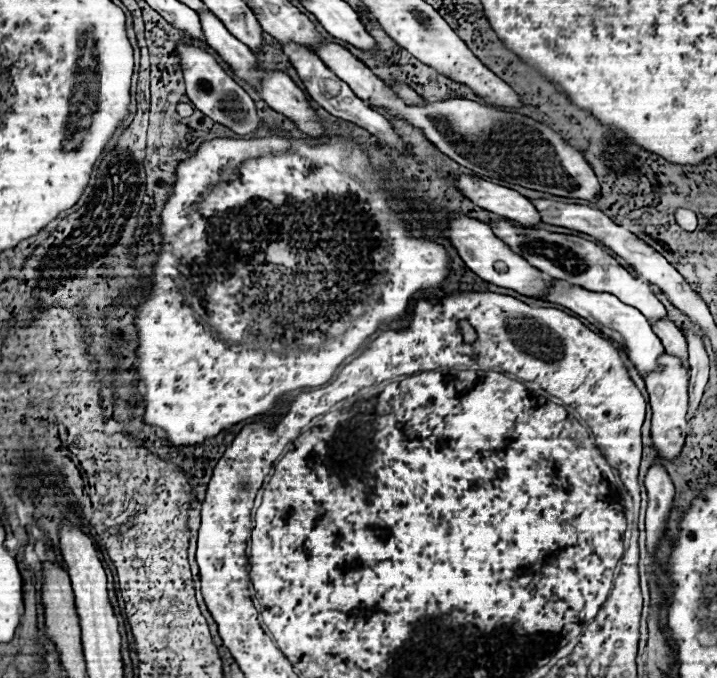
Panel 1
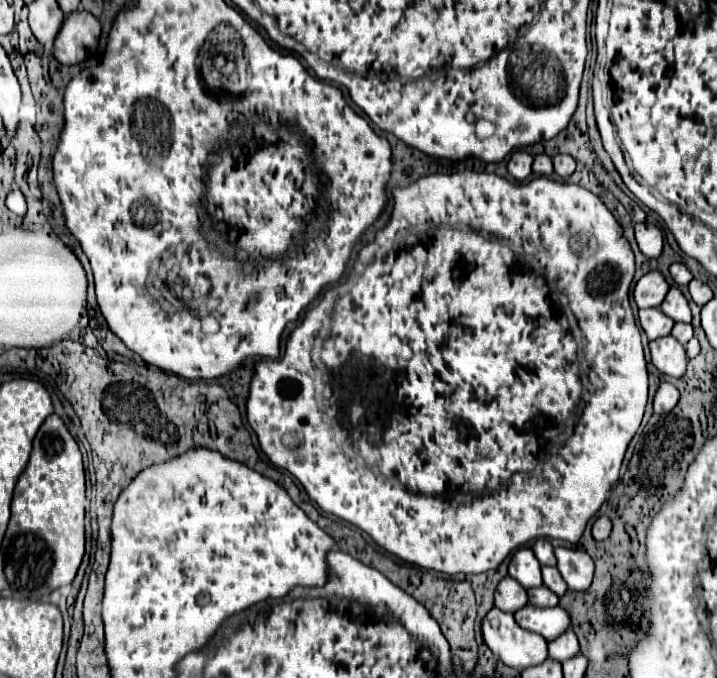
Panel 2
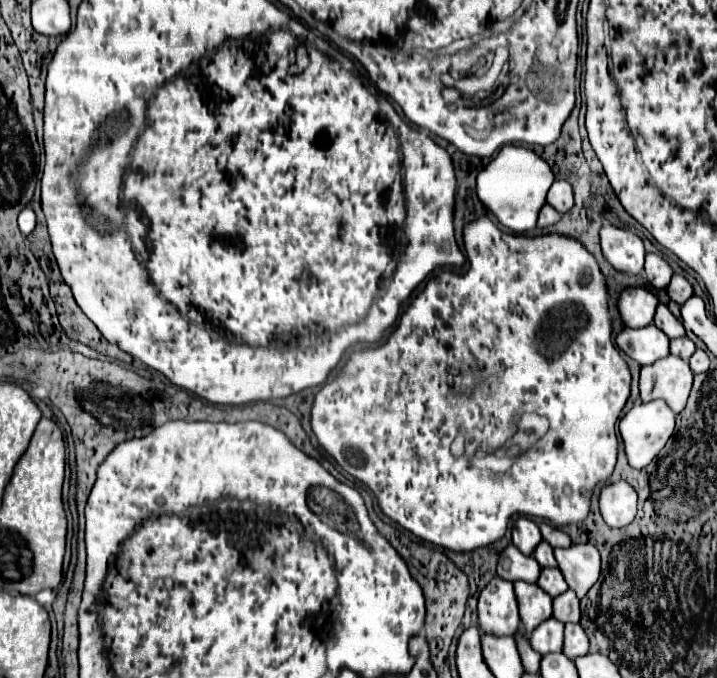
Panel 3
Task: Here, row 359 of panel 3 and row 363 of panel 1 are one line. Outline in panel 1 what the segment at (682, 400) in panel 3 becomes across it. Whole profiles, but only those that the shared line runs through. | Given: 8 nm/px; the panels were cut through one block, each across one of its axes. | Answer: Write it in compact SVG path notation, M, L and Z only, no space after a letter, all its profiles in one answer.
M662 354L660 362L664 366L662 372L652 372L648 374L646 380L646 390L650 396L650 406L652 406L652 444L658 452L658 458L662 460L676 460L678 454L682 452L684 438L686 438L686 428L688 428L688 372L682 368L682 362L676 356Z

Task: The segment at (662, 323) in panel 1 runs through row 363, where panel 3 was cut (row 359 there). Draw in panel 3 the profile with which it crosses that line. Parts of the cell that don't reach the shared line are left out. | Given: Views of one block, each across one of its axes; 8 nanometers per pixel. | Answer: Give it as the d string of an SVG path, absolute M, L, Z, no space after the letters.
M678 338L678 340L670 340L670 354L680 356L682 360L688 360L694 354L696 346L690 338Z

